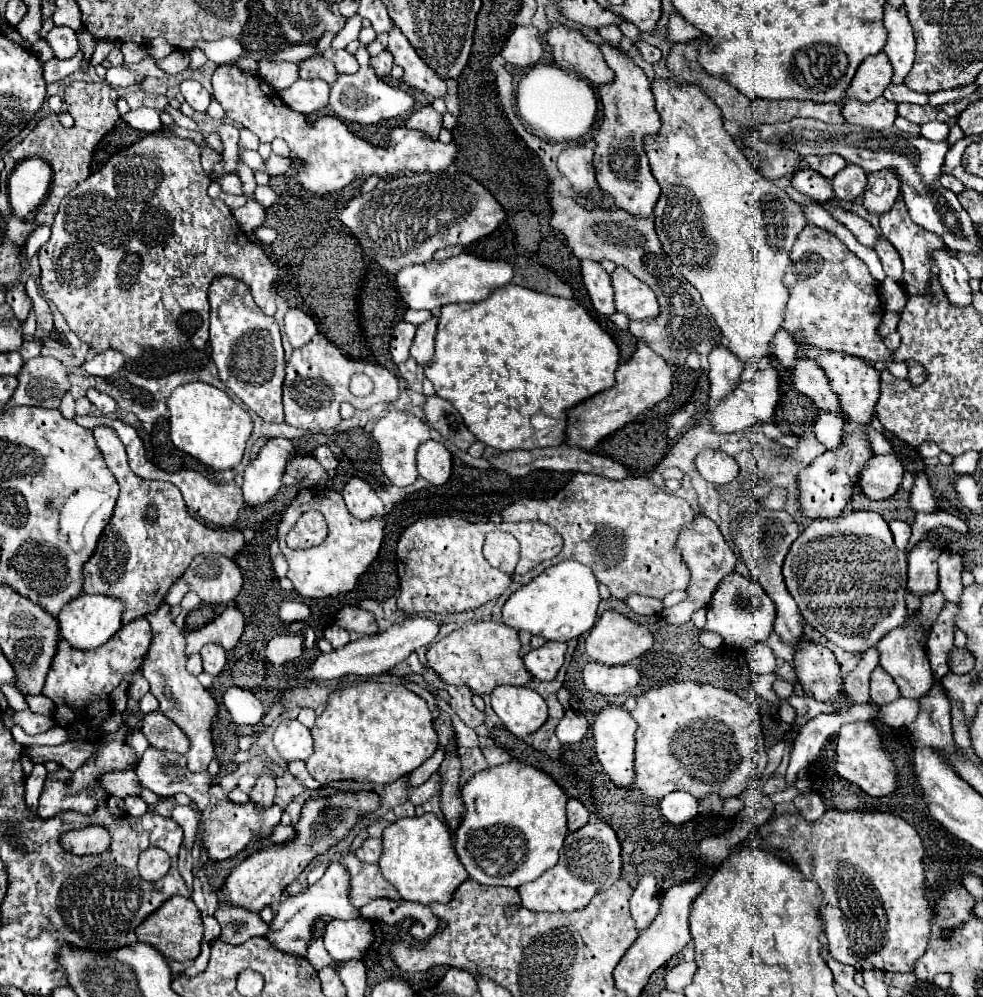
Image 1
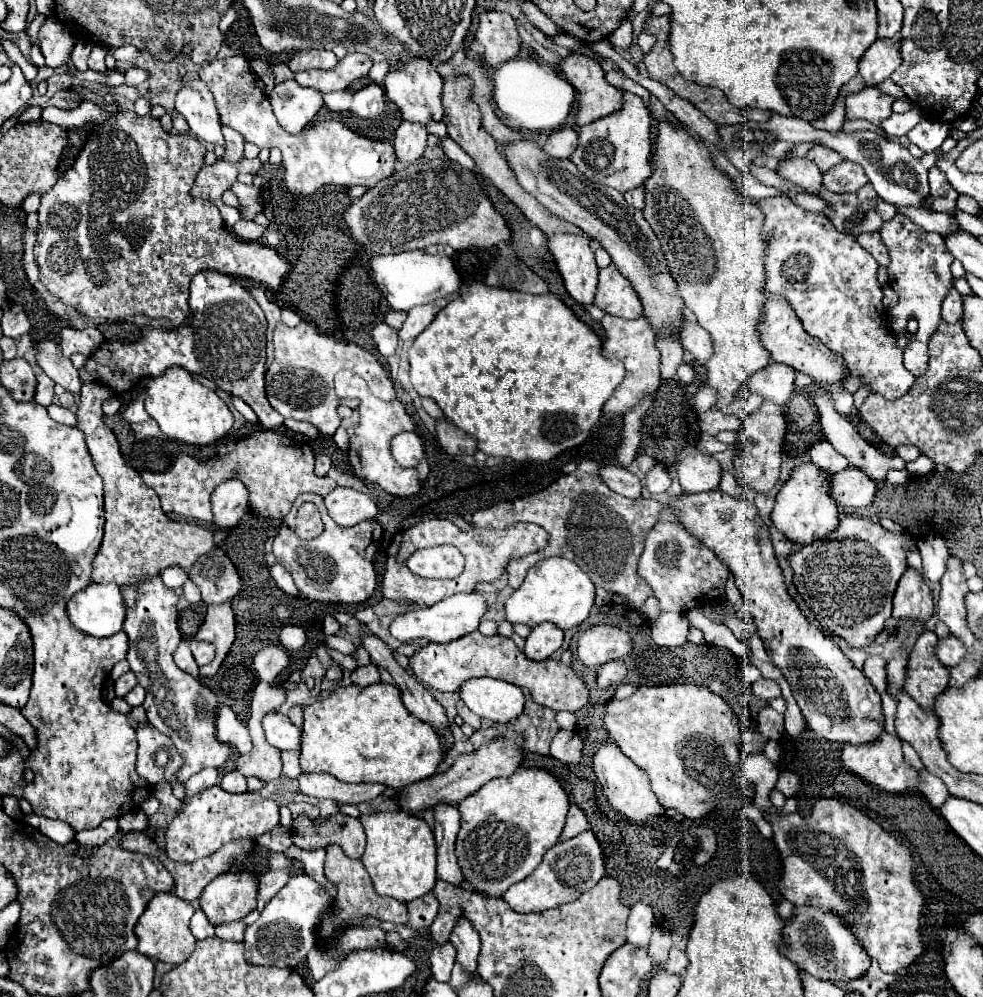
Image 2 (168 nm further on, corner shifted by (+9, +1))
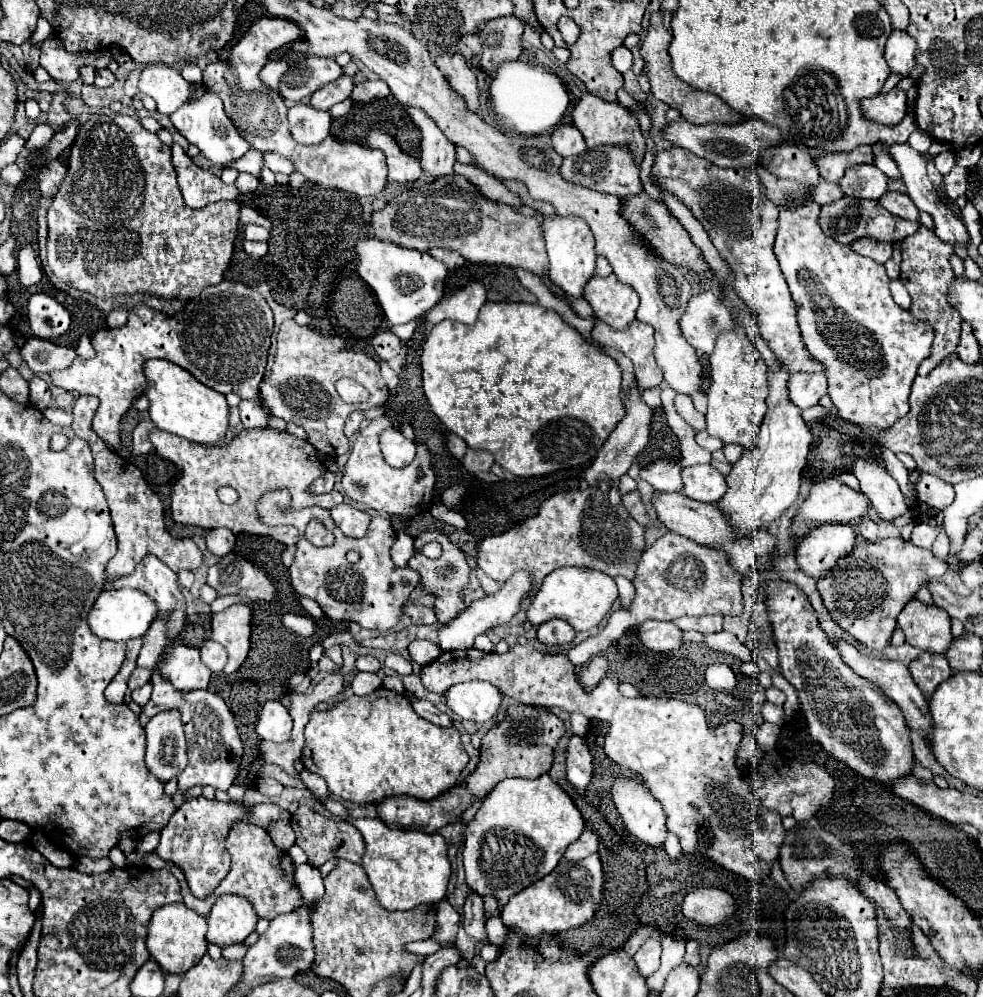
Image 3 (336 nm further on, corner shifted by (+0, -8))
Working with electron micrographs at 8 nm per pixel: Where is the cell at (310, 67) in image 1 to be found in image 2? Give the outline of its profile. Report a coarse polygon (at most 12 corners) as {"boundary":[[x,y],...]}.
{"boundary":[[349,53],[333,71],[297,71],[295,81],[321,93],[367,77],[373,59]]}

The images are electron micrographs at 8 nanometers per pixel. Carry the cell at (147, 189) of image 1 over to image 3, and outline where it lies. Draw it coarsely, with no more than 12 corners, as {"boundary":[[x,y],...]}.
{"boundary":[[92,114],[48,264],[98,298],[222,282],[238,202],[188,208],[170,146]]}

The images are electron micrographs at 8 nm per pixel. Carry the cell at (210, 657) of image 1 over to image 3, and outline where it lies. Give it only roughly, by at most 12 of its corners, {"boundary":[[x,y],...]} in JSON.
{"boundary":[[214,640],[200,646],[202,662],[214,672],[226,664],[226,648]]}

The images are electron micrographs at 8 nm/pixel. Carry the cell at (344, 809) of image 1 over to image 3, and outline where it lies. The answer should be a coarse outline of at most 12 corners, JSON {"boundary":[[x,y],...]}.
{"boundary":[[222,896],[208,916],[208,942],[226,948],[256,930],[246,898]]}

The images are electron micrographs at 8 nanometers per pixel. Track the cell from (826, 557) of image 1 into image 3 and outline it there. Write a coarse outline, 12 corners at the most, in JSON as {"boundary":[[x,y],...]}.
{"boundary":[[860,540],[818,590],[832,618],[884,650],[898,614],[946,562]]}

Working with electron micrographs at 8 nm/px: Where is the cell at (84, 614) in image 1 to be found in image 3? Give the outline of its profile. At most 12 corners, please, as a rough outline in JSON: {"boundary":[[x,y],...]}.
{"boundary":[[134,588],[104,590],[88,624],[98,638],[142,636],[156,602]]}

